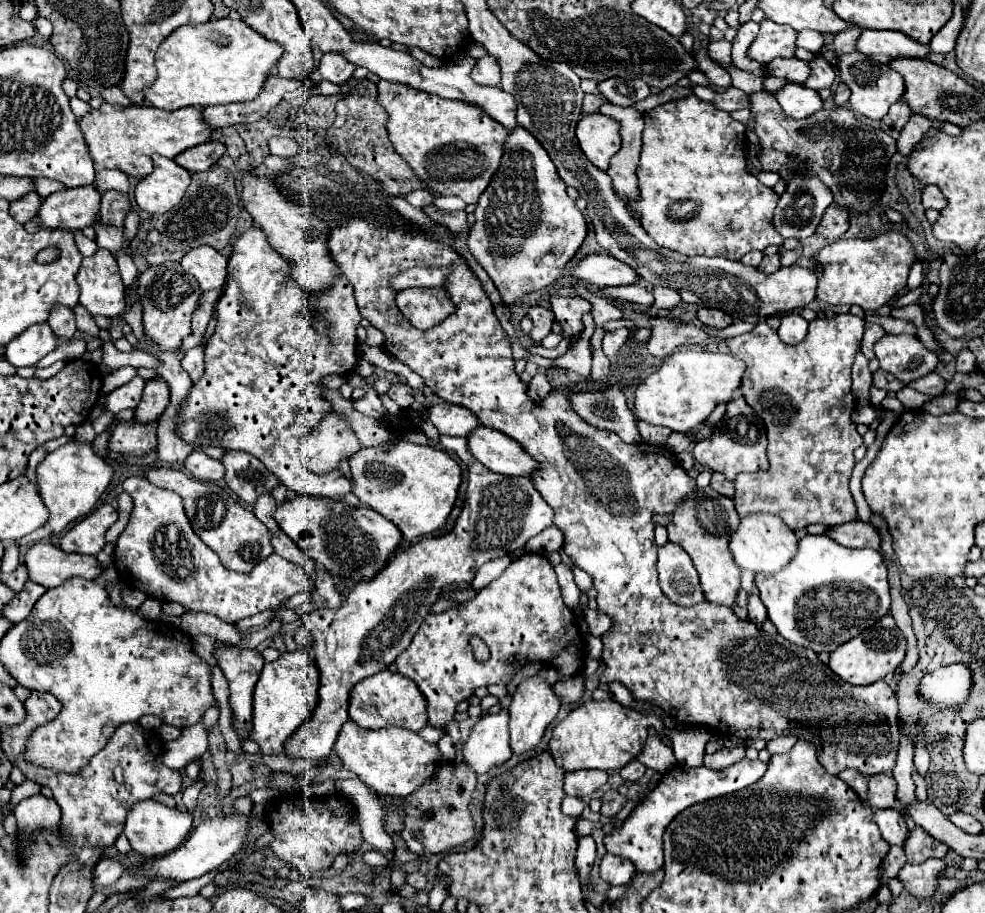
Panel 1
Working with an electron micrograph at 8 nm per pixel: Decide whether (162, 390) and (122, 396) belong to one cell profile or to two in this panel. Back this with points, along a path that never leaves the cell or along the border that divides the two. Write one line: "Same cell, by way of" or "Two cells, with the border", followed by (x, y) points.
Two cells, with the border (134, 411), (137, 408), (139, 401), (141, 401), (143, 389), (145, 388), (146, 382)

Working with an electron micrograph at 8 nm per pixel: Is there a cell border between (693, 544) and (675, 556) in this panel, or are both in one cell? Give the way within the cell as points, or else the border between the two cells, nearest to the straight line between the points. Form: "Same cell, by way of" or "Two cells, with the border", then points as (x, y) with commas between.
Two cells, with the border (669, 541), (683, 547), (689, 554), (689, 557), (691, 557), (691, 561), (699, 576), (705, 601)

